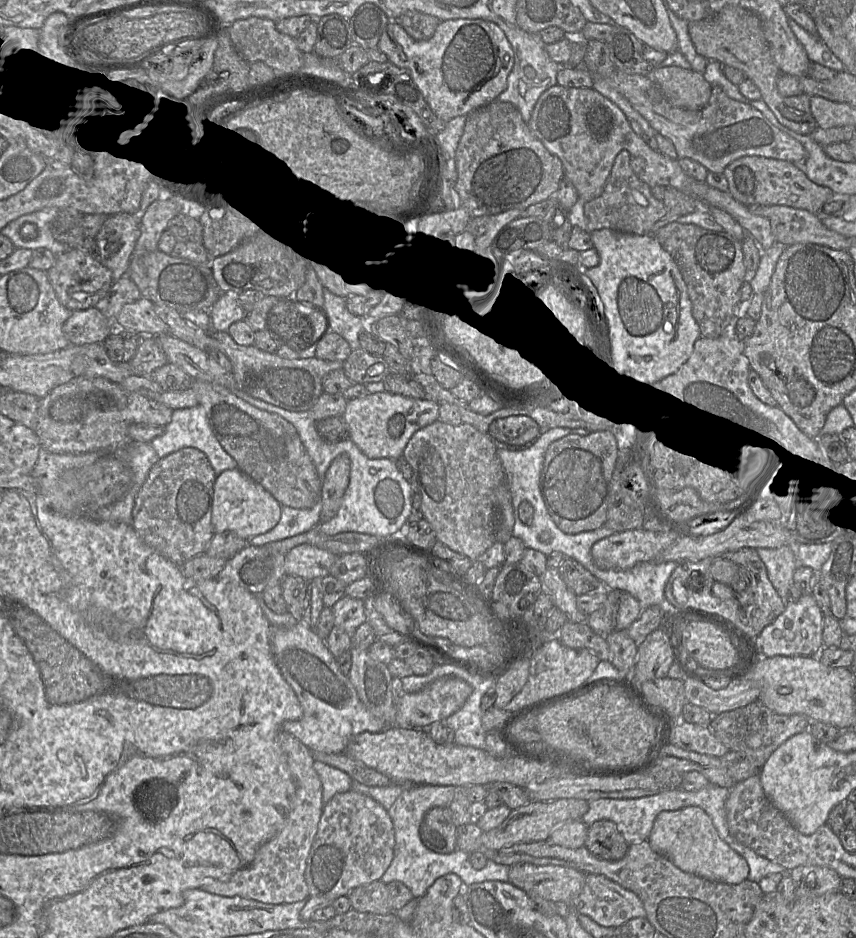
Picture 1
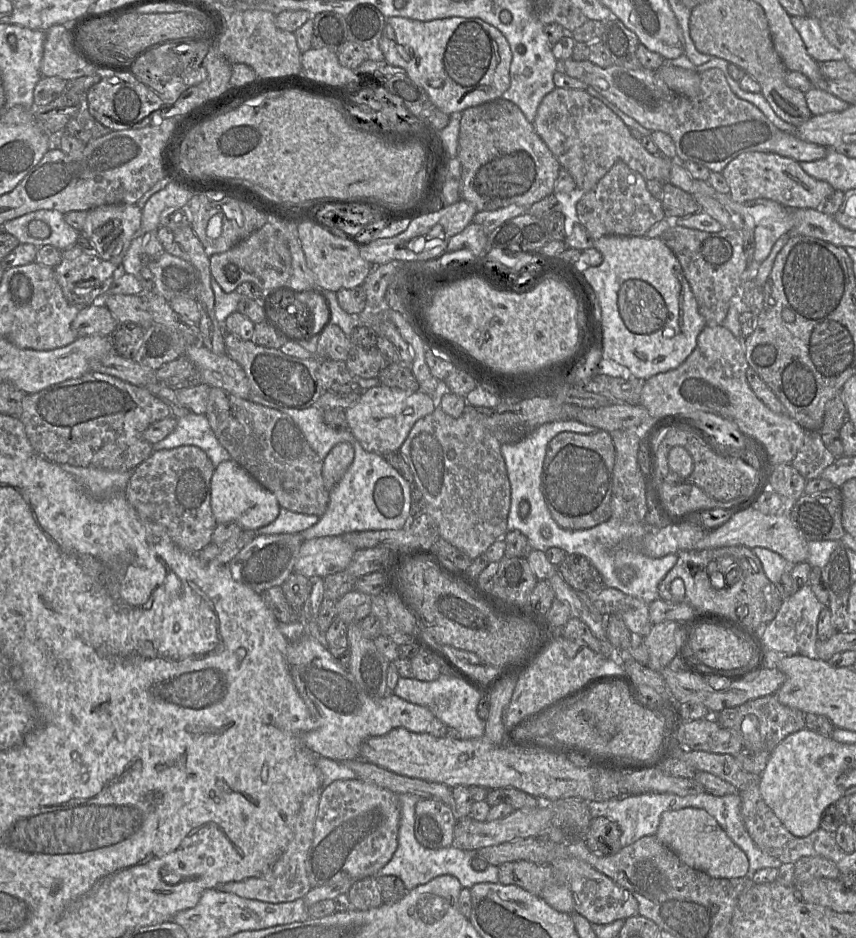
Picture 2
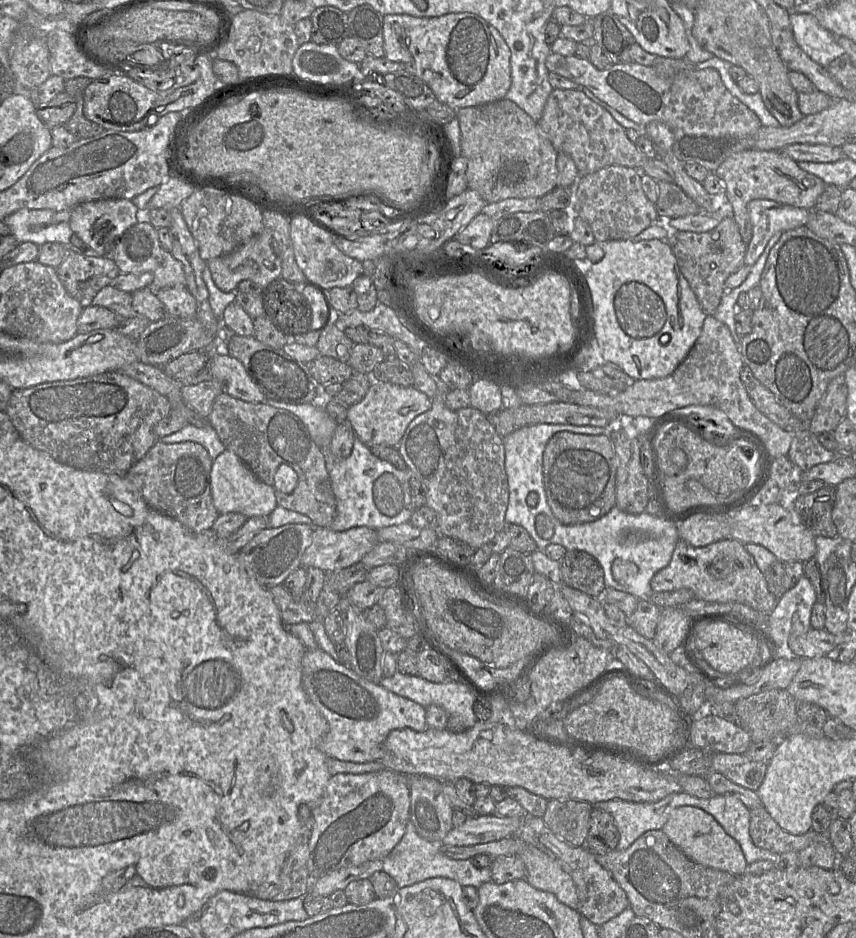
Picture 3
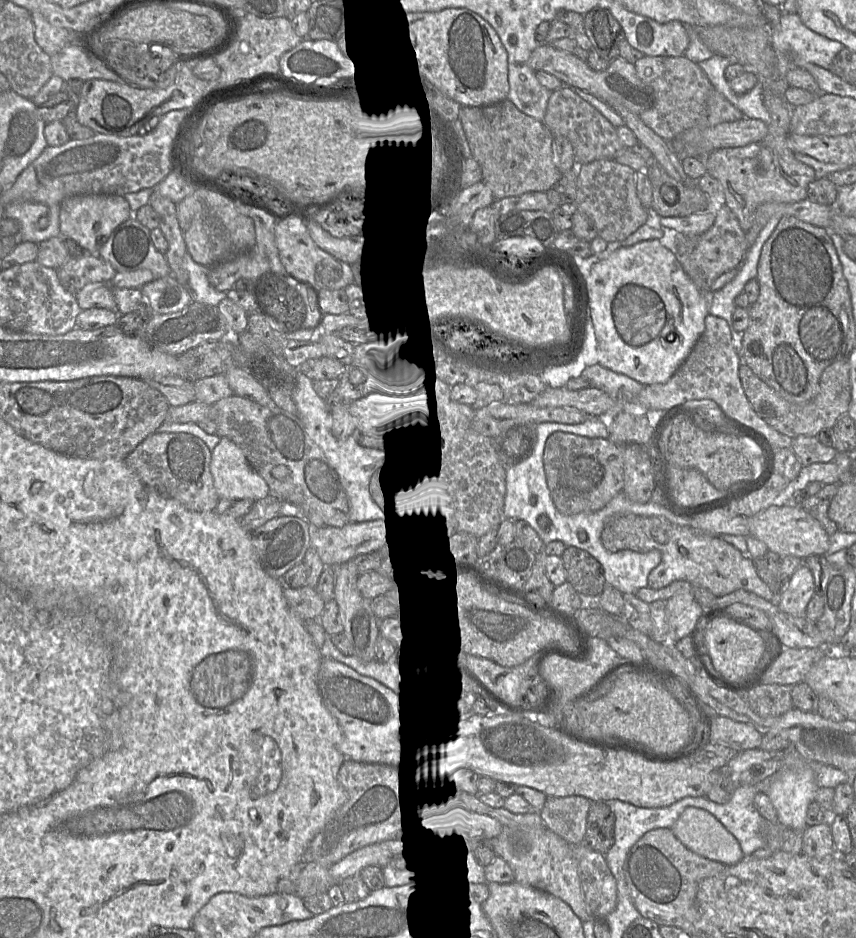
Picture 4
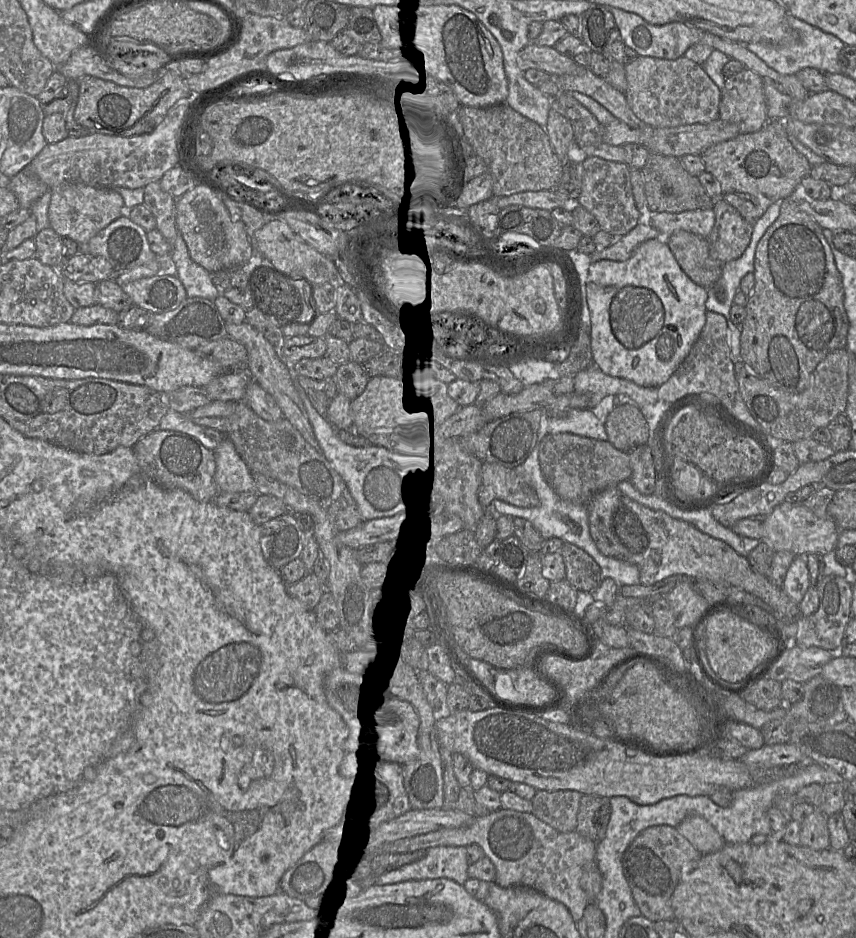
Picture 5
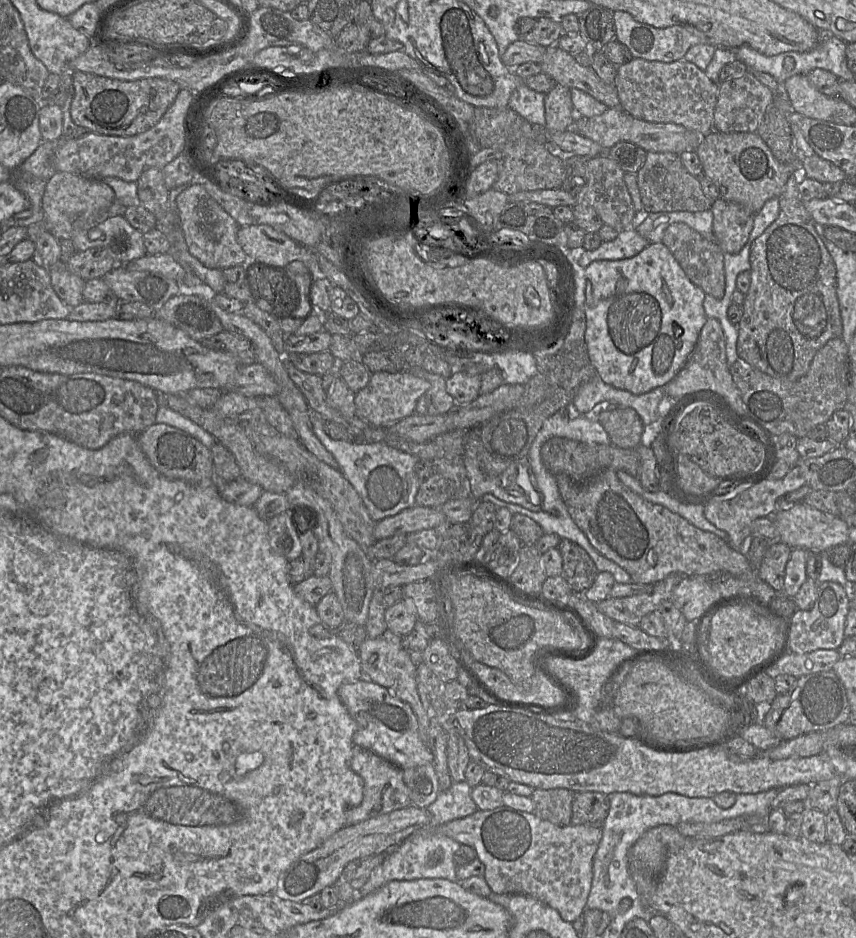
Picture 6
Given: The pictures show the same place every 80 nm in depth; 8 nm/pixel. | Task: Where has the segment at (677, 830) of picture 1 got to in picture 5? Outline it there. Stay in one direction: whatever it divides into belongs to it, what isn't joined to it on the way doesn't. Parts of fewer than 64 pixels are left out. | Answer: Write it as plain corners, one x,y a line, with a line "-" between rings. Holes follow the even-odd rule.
688,815
676,829
702,854
719,851
726,844
717,830
700,815

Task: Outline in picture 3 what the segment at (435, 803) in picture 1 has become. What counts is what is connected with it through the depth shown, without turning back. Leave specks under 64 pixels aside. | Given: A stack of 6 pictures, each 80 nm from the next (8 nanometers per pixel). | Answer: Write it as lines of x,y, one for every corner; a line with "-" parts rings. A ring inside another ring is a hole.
408,822
406,831
400,842
394,847
390,854
383,859
382,870
390,875
399,888
410,886
423,880
443,877
453,879
463,886
474,886
478,888
486,882
490,882
491,868
477,868
471,859
452,859
441,852
442,841
429,841
418,835
412,822

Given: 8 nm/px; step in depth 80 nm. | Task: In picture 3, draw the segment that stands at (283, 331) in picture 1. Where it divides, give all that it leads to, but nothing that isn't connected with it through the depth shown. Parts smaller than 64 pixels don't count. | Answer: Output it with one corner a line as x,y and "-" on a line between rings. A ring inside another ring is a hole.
282,277
272,281
260,293
265,315
284,329
289,336
305,334
322,328
327,315
327,304
324,297
311,286
295,286

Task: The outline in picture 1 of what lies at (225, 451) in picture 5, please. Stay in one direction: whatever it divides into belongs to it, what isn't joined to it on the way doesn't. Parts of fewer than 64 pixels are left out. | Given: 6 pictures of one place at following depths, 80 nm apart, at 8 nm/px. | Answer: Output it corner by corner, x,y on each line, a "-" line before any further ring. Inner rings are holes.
239,468
226,470
216,477
211,516
214,534
230,531
243,540
249,540
273,529
280,517
279,502

